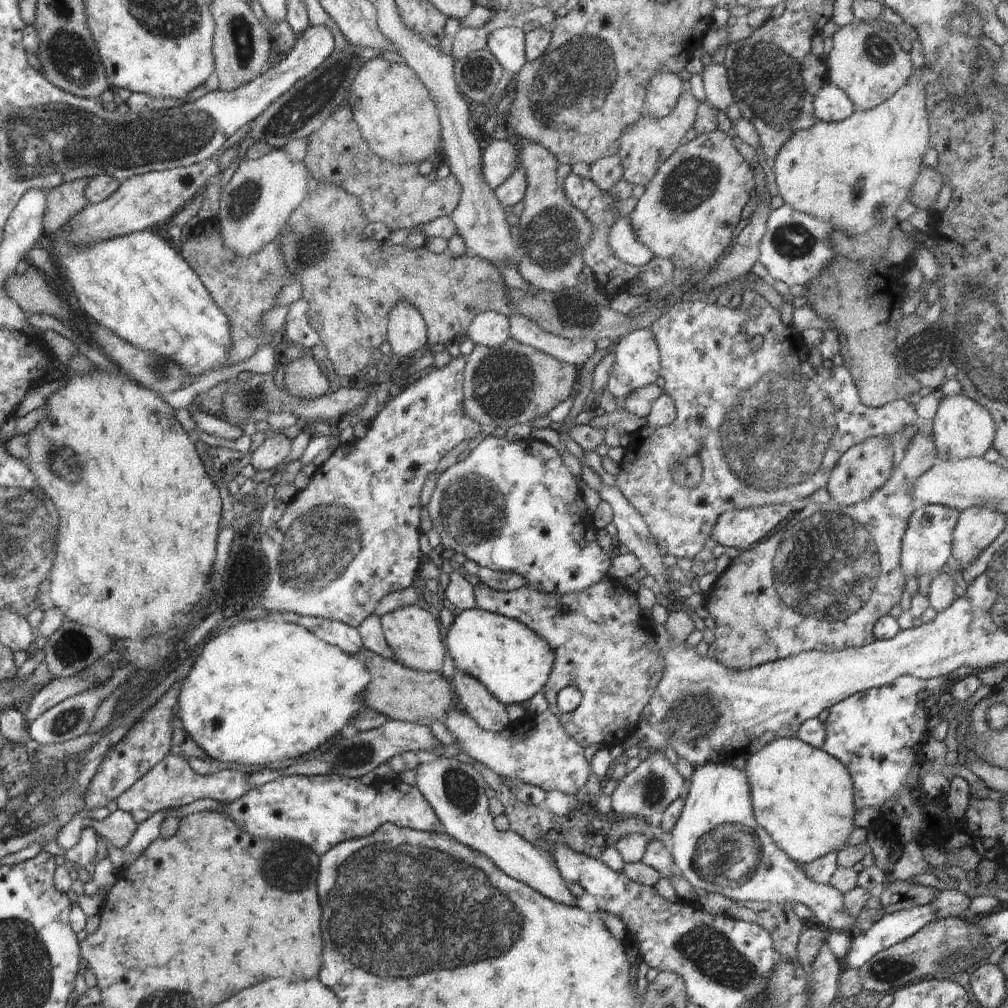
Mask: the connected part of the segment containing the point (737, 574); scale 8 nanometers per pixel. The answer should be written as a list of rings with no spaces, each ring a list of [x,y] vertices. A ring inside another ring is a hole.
[[[918,422],[917,431],[907,444],[903,458],[899,460],[896,470],[886,481],[886,484],[879,491],[873,493],[862,502],[852,506],[839,505],[830,500],[829,503],[820,504],[806,501],[798,505],[798,508],[790,513],[788,522],[782,522],[782,528],[776,528],[776,532],[772,536],[765,537],[760,543],[743,551],[730,561],[728,568],[719,575],[715,580],[711,589],[706,592],[706,604],[701,609],[701,614],[709,616],[716,623],[714,632],[714,642],[709,646],[707,654],[716,659],[720,663],[727,665],[730,669],[751,669],[758,665],[763,665],[772,660],[780,660],[797,655],[802,651],[822,651],[829,653],[830,651],[841,651],[852,647],[861,647],[870,644],[874,639],[872,629],[878,618],[888,615],[887,612],[892,606],[900,603],[902,590],[905,588],[905,576],[901,566],[901,544],[908,524],[908,519],[915,509],[913,507],[916,500],[911,495],[911,487],[928,469],[940,462],[937,456],[935,444],[931,439],[931,432],[926,428],[926,422]]]

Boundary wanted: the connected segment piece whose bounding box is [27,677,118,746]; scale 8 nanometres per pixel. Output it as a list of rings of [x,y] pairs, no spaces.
[[[109,678],[104,687],[99,689],[92,688],[88,692],[74,695],[65,701],[60,702],[56,706],[49,708],[45,713],[42,713],[27,729],[32,740],[48,746],[48,744],[60,744],[66,740],[72,740],[77,736],[82,736],[94,718],[94,714],[101,704],[118,686],[116,680]]]

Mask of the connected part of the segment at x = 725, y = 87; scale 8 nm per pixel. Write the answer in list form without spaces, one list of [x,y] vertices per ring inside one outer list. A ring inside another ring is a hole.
[[[712,62],[703,68],[701,75],[704,80],[707,102],[719,111],[729,109],[735,102],[728,80],[730,74],[725,65]]]

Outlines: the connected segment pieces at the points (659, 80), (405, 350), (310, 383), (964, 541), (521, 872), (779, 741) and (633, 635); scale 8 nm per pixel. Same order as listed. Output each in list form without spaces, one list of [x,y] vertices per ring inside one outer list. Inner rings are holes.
[[[658,72],[646,87],[645,114],[653,119],[667,117],[682,94],[682,81],[677,74]]]
[[[406,302],[398,303],[390,311],[387,331],[392,354],[398,356],[410,356],[428,344],[424,317]]]
[[[309,353],[297,359],[280,359],[279,362],[282,364],[280,368],[283,367],[283,386],[295,399],[315,399],[329,393],[330,384],[320,369],[320,363]]]
[[[972,507],[961,511],[951,540],[951,563],[962,571],[1007,528],[1005,516],[995,509]]]
[[[438,755],[438,761],[420,764],[416,767],[416,788],[434,809],[445,831],[458,842],[484,853],[496,866],[512,877],[523,882],[546,898],[566,906],[576,907],[577,898],[570,893],[563,876],[551,861],[551,856],[542,849],[524,840],[514,831],[500,831],[495,827],[494,818],[488,812],[488,797],[484,793],[484,777],[469,764],[457,758]]]
[[[797,736],[777,738],[752,756],[746,757],[744,770],[751,788],[753,813],[756,822],[770,835],[776,846],[798,864],[811,863],[828,853],[842,850],[856,828],[854,814],[854,785],[846,767],[822,749],[802,742]]]
[[[606,576],[583,591],[563,595],[539,591],[528,586],[515,591],[497,591],[482,582],[473,587],[473,595],[478,609],[520,621],[541,636],[551,649],[553,648],[555,661],[550,678],[541,692],[552,714],[583,749],[601,744],[615,751],[635,734],[641,712],[654,696],[655,688],[663,673],[663,660],[659,657],[657,646],[652,642],[651,623],[641,611],[635,593],[624,584]],[[566,686],[576,686],[582,694],[580,704],[569,713],[560,711],[556,705],[558,692]]]

